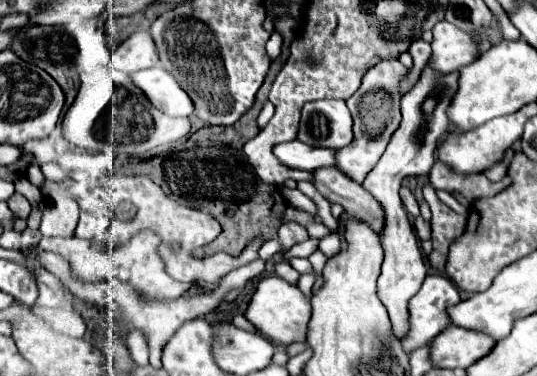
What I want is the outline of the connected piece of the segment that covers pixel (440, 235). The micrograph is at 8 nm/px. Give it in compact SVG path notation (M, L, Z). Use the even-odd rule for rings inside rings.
M432 185L424 187L424 199L432 209L432 243L434 249L428 255L428 261L434 269L438 269L440 273L444 273L446 267L446 259L448 259L448 245L452 243L452 239L458 237L460 231L464 231L466 227L466 217L454 213L452 209L448 209L448 205L444 205L436 193Z

